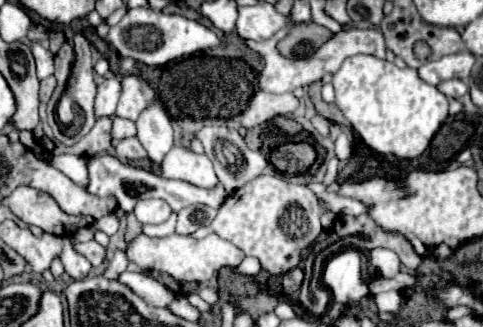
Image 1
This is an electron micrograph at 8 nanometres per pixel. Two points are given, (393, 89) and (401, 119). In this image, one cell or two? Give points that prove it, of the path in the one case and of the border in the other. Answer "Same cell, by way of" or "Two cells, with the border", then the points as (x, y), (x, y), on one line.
Same cell, by way of (395, 104)

